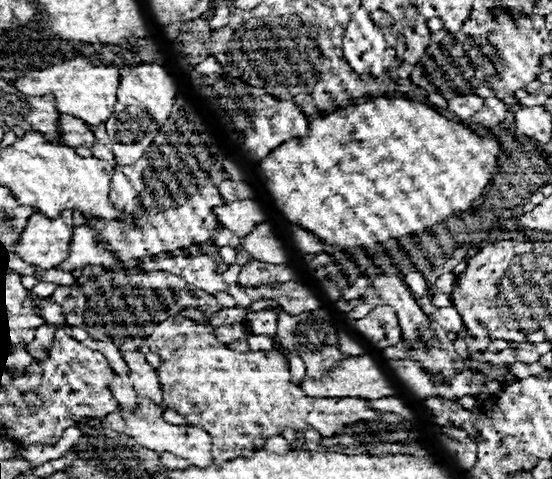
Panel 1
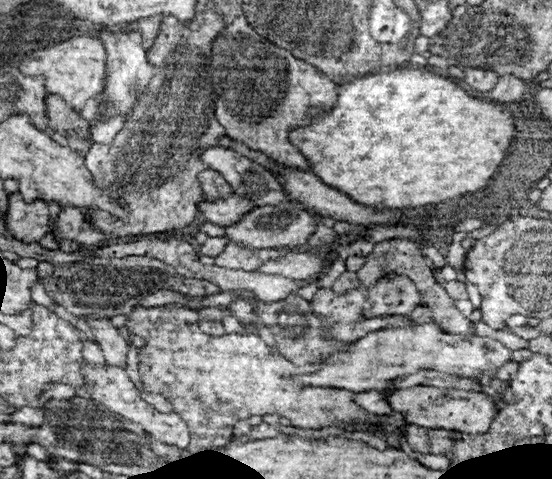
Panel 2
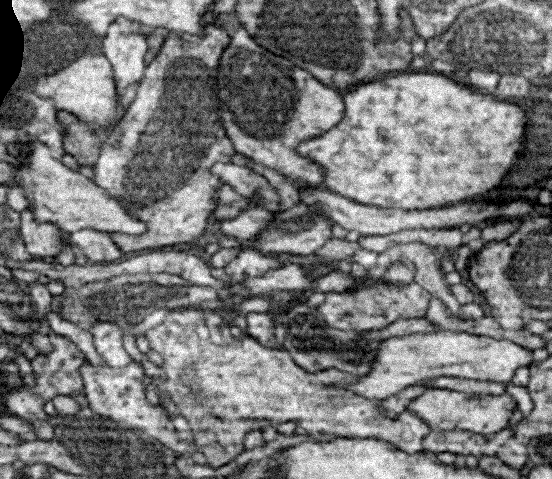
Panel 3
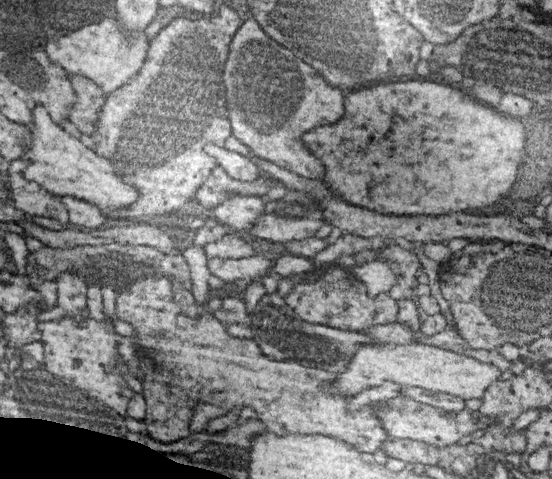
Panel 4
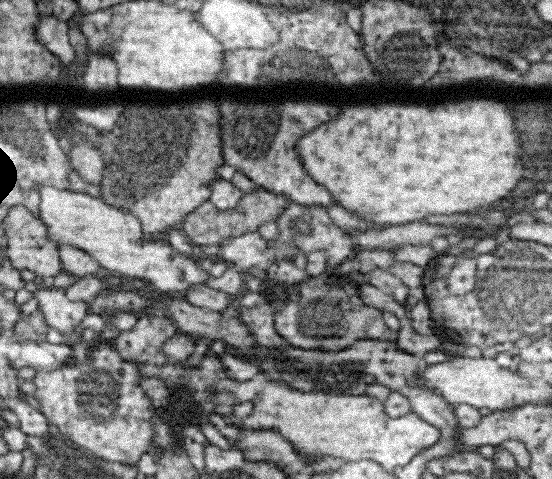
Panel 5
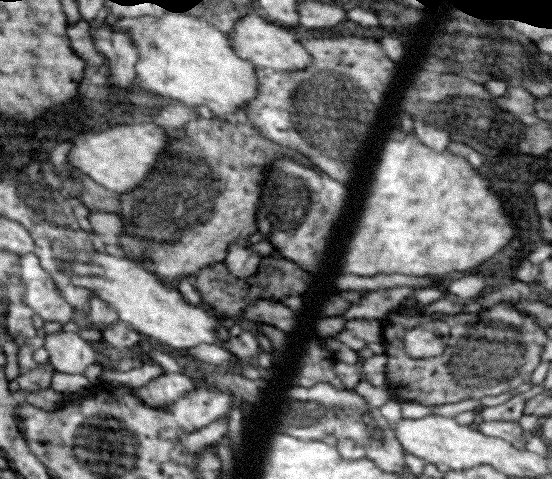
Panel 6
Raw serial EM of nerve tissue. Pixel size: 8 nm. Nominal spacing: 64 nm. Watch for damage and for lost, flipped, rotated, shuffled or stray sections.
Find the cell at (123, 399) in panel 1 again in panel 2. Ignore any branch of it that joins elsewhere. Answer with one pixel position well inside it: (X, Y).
(92, 354)

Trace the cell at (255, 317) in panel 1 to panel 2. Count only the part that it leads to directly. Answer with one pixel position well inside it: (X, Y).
(244, 312)

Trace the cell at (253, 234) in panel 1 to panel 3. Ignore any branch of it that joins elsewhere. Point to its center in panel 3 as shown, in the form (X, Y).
(301, 231)

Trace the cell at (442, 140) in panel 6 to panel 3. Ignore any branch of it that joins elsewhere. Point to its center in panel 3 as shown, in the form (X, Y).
(485, 81)

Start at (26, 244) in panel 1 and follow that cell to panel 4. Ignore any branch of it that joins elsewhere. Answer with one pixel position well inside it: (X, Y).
(29, 198)

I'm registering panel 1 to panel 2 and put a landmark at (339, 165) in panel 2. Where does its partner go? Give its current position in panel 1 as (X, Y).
(315, 204)

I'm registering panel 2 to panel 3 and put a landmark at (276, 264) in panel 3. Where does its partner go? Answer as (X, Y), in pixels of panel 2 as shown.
(268, 255)

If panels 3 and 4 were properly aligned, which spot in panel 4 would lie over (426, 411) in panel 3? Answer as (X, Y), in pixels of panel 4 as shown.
(380, 417)

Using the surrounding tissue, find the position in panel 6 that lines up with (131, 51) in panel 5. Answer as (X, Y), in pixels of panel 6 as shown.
(150, 58)

